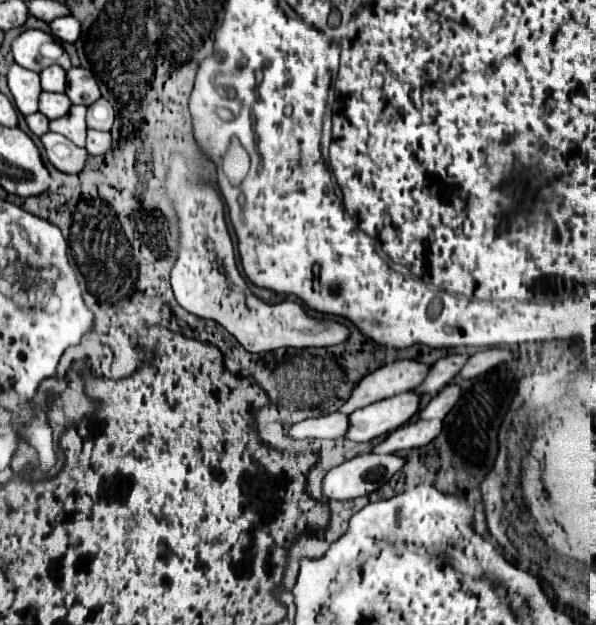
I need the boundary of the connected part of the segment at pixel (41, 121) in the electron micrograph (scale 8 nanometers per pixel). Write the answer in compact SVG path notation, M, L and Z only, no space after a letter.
M42 113L28 115L28 117L26 117L26 123L28 123L28 127L30 127L38 137L42 137L44 133L48 133L48 131L50 131L50 127L48 127L50 119L48 119L46 115L42 115Z

